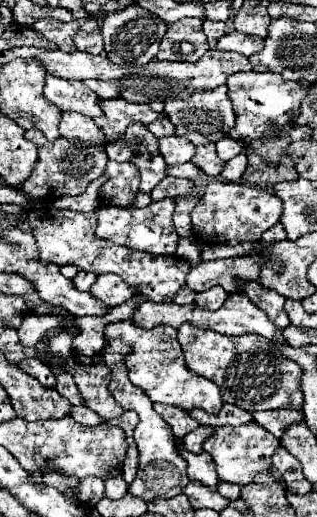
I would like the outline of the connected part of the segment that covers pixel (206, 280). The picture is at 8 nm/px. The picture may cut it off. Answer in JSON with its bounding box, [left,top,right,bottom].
[187,255,259,293]

